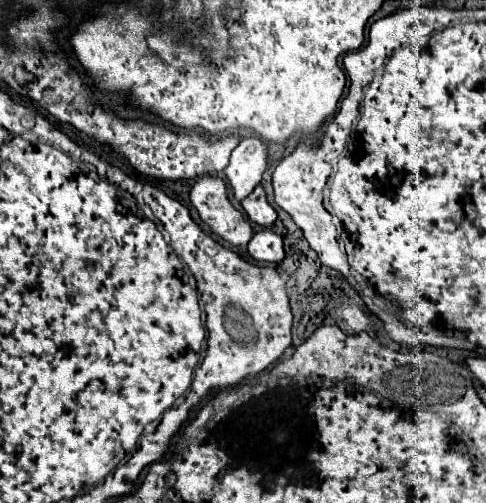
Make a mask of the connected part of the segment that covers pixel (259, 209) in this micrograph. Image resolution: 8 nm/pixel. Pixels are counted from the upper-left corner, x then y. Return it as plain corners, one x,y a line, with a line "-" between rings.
260,185
242,201
242,209
250,221
254,221
262,227
272,227
276,221
276,211
268,205
266,193

